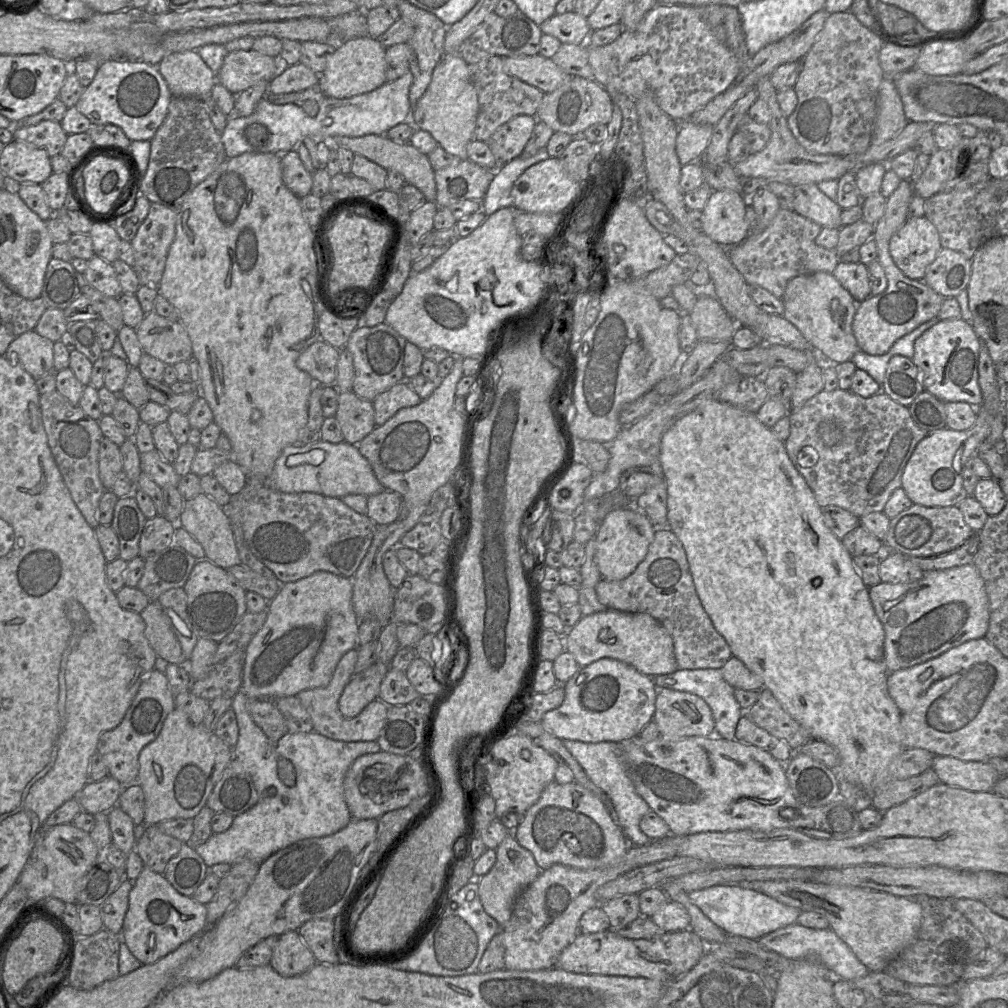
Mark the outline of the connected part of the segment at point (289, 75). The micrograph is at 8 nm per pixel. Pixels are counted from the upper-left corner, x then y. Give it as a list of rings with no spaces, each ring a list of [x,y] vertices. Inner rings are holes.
[[[304,64],[280,68],[277,75],[268,84],[268,93],[284,94],[299,92],[314,87],[319,82],[319,75]]]

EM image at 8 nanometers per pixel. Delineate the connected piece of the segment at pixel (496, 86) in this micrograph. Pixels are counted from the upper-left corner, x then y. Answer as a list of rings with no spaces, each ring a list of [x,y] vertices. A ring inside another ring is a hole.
[[[488,56],[477,63],[468,64],[468,69],[479,104],[474,139],[487,142],[498,127],[513,117],[521,114],[536,116],[544,92],[506,73],[502,57]]]

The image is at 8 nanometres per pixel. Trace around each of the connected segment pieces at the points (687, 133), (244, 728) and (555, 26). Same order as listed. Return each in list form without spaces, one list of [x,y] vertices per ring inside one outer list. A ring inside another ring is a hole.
[[[690,121],[679,122],[676,138],[676,154],[681,165],[696,163],[708,147],[715,125],[696,124]]]
[[[240,691],[232,698],[231,709],[236,714],[239,727],[238,741],[233,748],[233,759],[239,760],[250,774],[260,800],[249,810],[234,817],[233,823],[225,832],[213,834],[195,849],[208,867],[220,863],[232,865],[245,859],[261,863],[278,850],[293,843],[307,838],[329,836],[346,827],[352,820],[352,816],[344,796],[345,776],[358,757],[381,751],[377,741],[337,741],[314,731],[309,733],[288,732],[279,740],[271,740],[253,721],[248,712],[248,700]],[[270,788],[274,788],[276,794],[266,796]]]
[[[566,12],[554,14],[545,20],[539,29],[542,34],[557,38],[562,44],[584,45],[592,32],[587,22],[587,17],[578,13]]]

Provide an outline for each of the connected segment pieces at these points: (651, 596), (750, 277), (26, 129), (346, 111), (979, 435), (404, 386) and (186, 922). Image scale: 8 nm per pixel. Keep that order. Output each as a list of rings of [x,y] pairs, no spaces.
[[[657,527],[645,558],[630,576],[618,581],[601,579],[595,591],[607,609],[646,613],[657,620],[672,637],[678,669],[721,669],[732,657],[699,600],[683,545],[667,527]]]
[[[781,208],[762,232],[750,233],[740,244],[724,248],[748,285],[761,286],[775,297],[782,299],[790,279],[815,272],[832,274],[839,263],[839,256],[834,249],[827,249],[816,243],[822,228],[795,211]]]
[[[43,120],[31,126],[14,126],[14,140],[23,141],[37,148],[43,148],[50,157],[60,154],[68,134],[61,127],[60,122]]]
[[[408,70],[397,80],[364,94],[343,99],[322,95],[317,102],[319,110],[316,116],[309,116],[298,104],[274,104],[263,97],[249,116],[228,116],[221,133],[226,156],[232,158],[245,152],[283,154],[295,150],[306,137],[330,141],[338,136],[386,135],[392,127],[410,120],[409,90],[412,81],[413,75]]]
[[[977,408],[974,425],[962,431],[942,428],[930,433],[916,445],[905,465],[901,487],[914,504],[926,507],[944,507],[958,505],[967,496],[963,487],[963,470],[967,462],[975,455],[979,445],[987,438],[993,417],[983,408]]]
[[[408,380],[396,383],[372,401],[376,426],[383,425],[401,408],[415,406],[421,401]]]
[[[143,868],[129,893],[122,927],[125,944],[142,965],[155,963],[206,929],[206,905],[178,893],[162,874]]]

